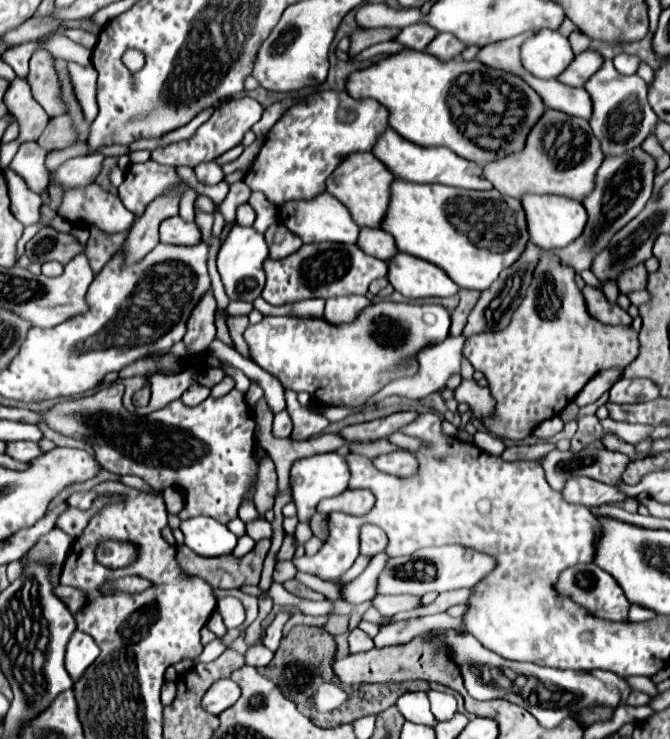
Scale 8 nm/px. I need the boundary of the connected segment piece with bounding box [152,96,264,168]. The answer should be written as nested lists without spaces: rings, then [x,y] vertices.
[[[248,96],[242,98],[230,98],[226,102],[222,102],[220,106],[214,108],[214,114],[210,116],[208,122],[204,122],[196,134],[188,140],[182,142],[174,142],[162,148],[156,148],[152,152],[152,160],[158,164],[168,164],[168,166],[188,166],[188,168],[196,168],[200,162],[212,162],[216,160],[220,154],[228,152],[230,148],[238,146],[242,142],[242,136],[260,120],[264,108]]]

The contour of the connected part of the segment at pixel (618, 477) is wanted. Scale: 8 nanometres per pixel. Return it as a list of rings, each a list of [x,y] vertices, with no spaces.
[[[586,446],[580,452],[550,452],[542,466],[546,470],[546,480],[554,490],[562,490],[566,480],[574,476],[588,476],[604,484],[622,484],[622,472],[626,470],[630,458],[618,452],[610,452],[602,446]]]

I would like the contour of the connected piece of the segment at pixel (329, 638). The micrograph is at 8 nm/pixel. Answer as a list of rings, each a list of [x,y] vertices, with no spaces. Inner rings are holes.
[[[294,626],[290,630],[290,634],[282,638],[282,644],[276,650],[272,662],[266,668],[258,668],[260,674],[274,680],[276,686],[282,690],[282,694],[286,698],[290,698],[298,706],[298,710],[304,716],[308,716],[310,720],[314,720],[312,710],[314,710],[314,694],[318,690],[316,680],[320,680],[320,684],[338,680],[338,676],[332,670],[334,660],[322,658],[324,654],[334,654],[334,650],[324,650],[324,648],[336,648],[336,642],[334,642],[332,634],[328,634],[326,630],[316,628],[316,626]]]

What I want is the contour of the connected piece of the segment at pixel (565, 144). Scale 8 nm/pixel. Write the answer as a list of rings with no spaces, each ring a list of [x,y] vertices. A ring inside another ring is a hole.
[[[546,110],[532,126],[524,148],[520,152],[484,164],[484,176],[504,196],[520,198],[524,192],[532,192],[560,194],[582,200],[582,196],[592,190],[594,172],[596,168],[600,168],[602,160],[604,156],[588,120],[568,116],[560,110]]]

